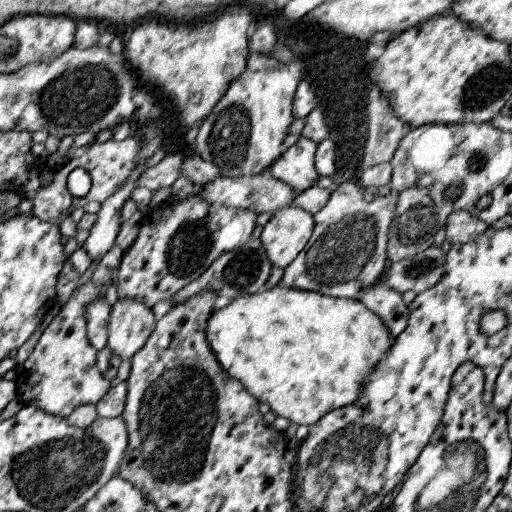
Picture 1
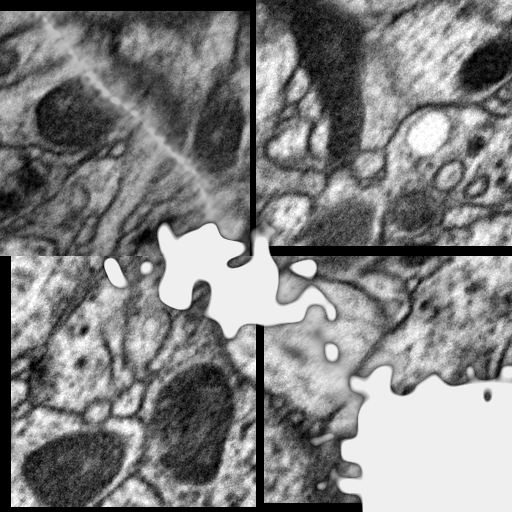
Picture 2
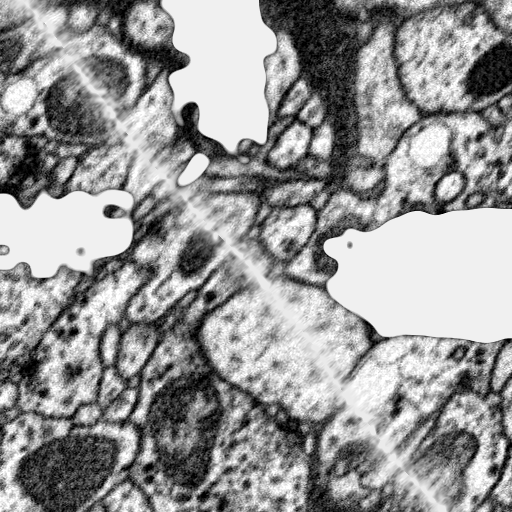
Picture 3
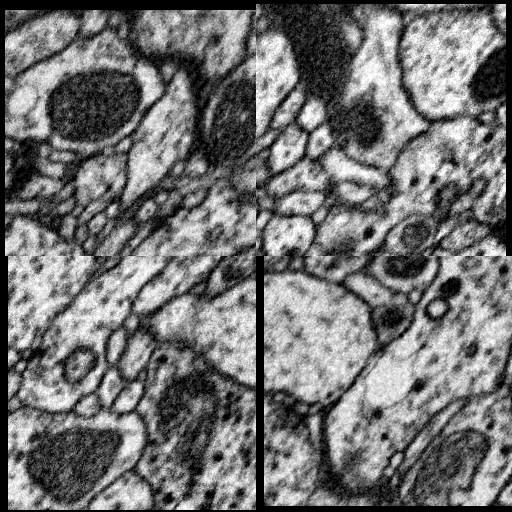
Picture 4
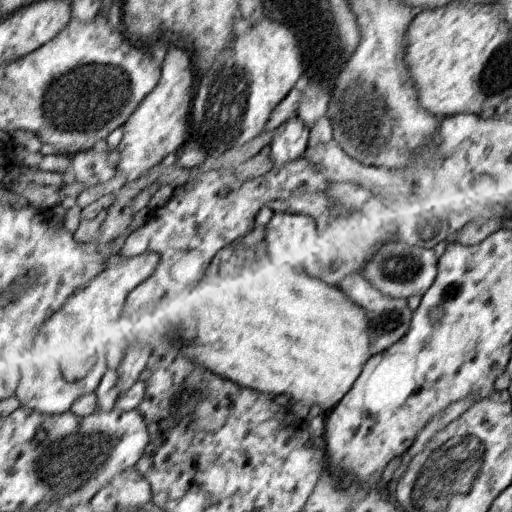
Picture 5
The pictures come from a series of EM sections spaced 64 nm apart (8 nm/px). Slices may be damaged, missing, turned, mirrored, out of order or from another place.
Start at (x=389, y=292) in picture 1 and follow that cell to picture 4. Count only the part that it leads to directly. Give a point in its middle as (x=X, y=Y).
(x=392, y=312)

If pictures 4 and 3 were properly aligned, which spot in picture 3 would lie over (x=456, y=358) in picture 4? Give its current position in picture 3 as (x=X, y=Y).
(x=445, y=359)

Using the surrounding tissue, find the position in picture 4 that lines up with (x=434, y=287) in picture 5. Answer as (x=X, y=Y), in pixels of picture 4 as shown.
(x=435, y=283)

